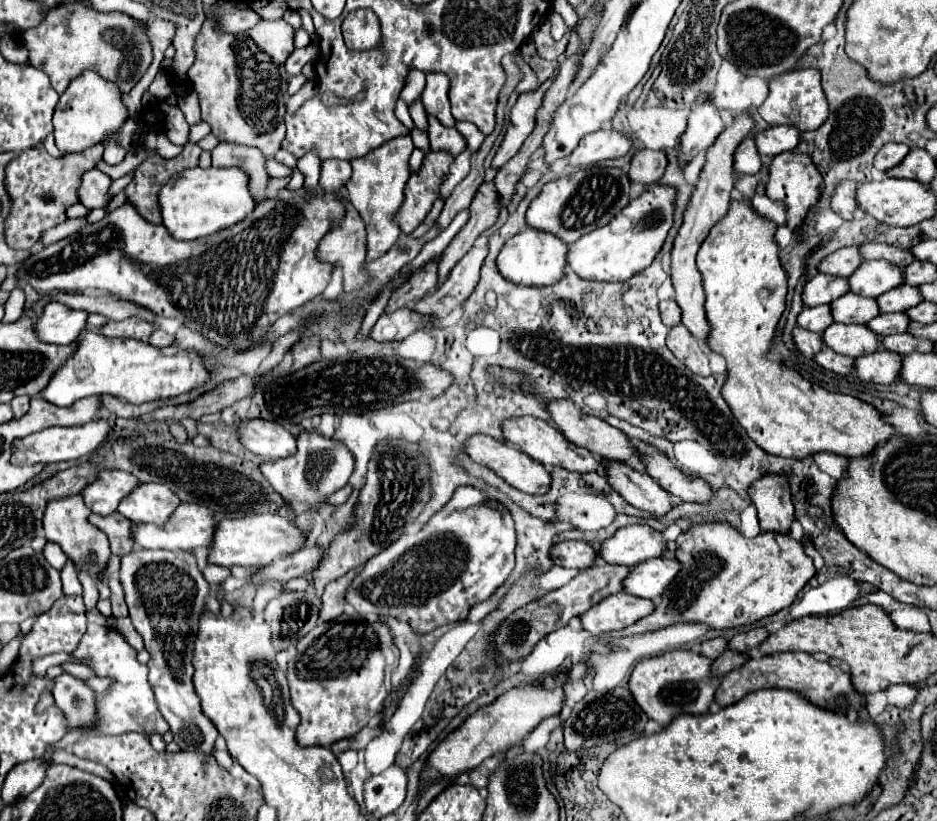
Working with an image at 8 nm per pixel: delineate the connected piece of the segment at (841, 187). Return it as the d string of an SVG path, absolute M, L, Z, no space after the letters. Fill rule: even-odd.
M842 180L832 194L830 206L844 220L852 220L852 214L858 208L858 204L856 204L856 182L854 180Z

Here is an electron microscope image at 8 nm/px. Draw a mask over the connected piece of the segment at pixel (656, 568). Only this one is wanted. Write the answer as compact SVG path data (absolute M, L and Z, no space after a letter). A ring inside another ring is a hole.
M652 558L630 570L624 588L632 596L658 600L678 572L680 562L676 558Z

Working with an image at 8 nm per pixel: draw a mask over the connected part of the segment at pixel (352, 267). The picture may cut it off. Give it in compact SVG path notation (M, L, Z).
M350 202L346 206L346 218L322 238L318 258L342 268L344 290L348 292L368 282L368 276L362 272L366 258L366 230L360 214L352 210Z

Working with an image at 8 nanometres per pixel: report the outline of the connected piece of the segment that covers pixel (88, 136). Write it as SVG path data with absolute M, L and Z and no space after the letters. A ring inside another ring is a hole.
M84 70L82 76L74 78L66 92L60 96L54 110L54 140L60 152L82 152L108 134L118 130L128 118L128 108L122 102L122 92L110 80L104 80L94 70Z

